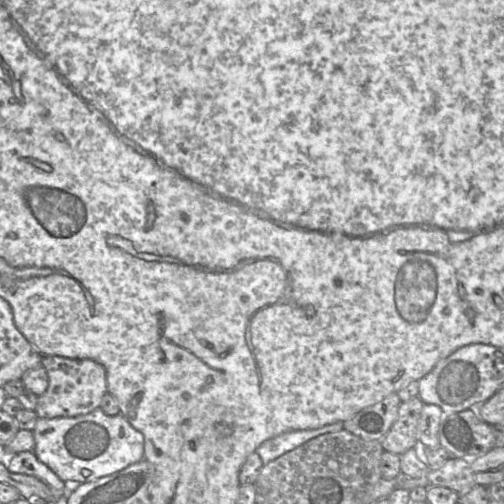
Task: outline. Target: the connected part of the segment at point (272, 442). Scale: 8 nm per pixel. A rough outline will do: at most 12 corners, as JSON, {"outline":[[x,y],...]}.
{"outline":[[344,421],[291,430],[255,450],[264,465],[309,440],[344,429]]}

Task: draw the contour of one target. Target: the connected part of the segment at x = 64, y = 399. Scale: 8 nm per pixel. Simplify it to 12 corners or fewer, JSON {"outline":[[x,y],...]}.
{"outline":[[43,356],[39,418],[100,407],[106,370],[92,359]]}

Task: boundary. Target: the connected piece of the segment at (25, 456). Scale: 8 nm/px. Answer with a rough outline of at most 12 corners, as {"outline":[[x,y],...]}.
{"outline":[[33,451],[6,459],[8,469],[46,483],[56,498],[65,498],[66,485]]}

